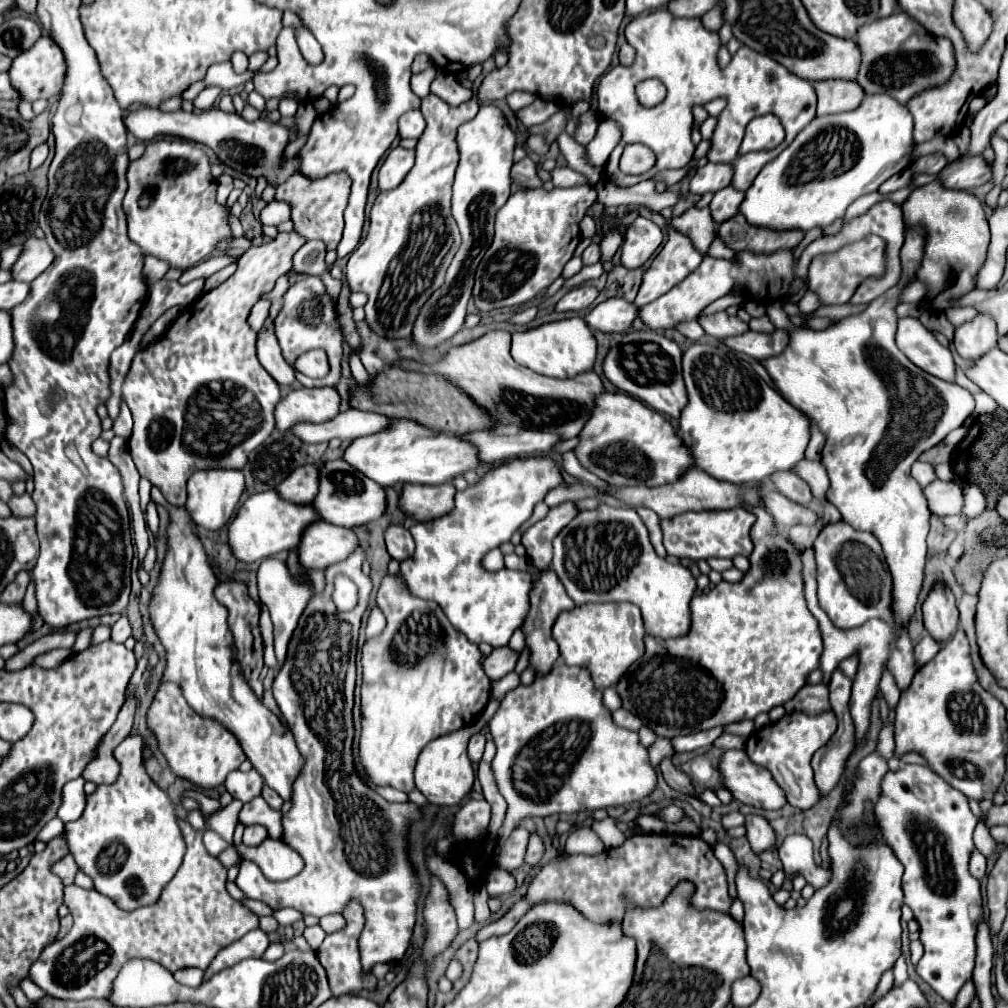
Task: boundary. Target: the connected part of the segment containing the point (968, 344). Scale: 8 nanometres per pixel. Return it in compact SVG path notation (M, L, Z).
M979 314L955 330L955 346L963 358L977 360L983 352L991 350L999 342L997 322L989 314Z

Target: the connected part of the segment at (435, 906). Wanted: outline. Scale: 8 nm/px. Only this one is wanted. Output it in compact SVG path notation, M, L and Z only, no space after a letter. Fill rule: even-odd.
M431 878L431 892L425 898L425 946L423 960L431 960L439 952L443 952L457 934L457 920L451 904L447 902L447 888L439 882L439 878Z

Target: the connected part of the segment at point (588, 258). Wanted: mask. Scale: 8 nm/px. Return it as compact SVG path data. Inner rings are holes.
M591 244L585 252L583 252L583 264L589 266L589 264L595 264L601 260L601 248L599 244Z

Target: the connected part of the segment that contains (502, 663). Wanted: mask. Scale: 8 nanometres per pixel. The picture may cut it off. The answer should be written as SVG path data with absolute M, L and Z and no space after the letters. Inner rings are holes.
M509 646L503 648L493 648L493 652L483 660L483 670L491 680L499 680L505 674L513 672L517 664L517 652L513 652Z

